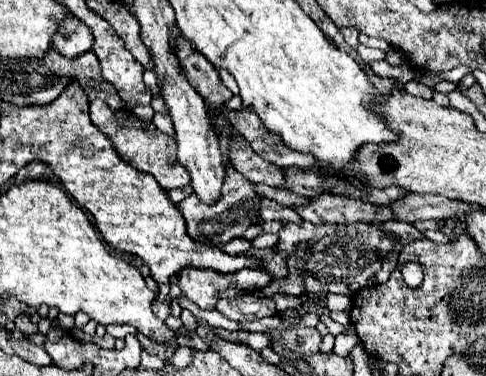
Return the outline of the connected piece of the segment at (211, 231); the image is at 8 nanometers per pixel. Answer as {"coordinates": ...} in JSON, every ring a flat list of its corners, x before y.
{"coordinates":[[232,165,228,169,228,177,222,189,224,189,222,197,214,205,202,205,198,195,190,195,176,205,186,221,186,229,192,239,198,239,200,243,214,243,214,245,228,243,234,237,240,237,242,231,256,221,260,209,260,197,256,195,256,187,250,181,246,181]]}

